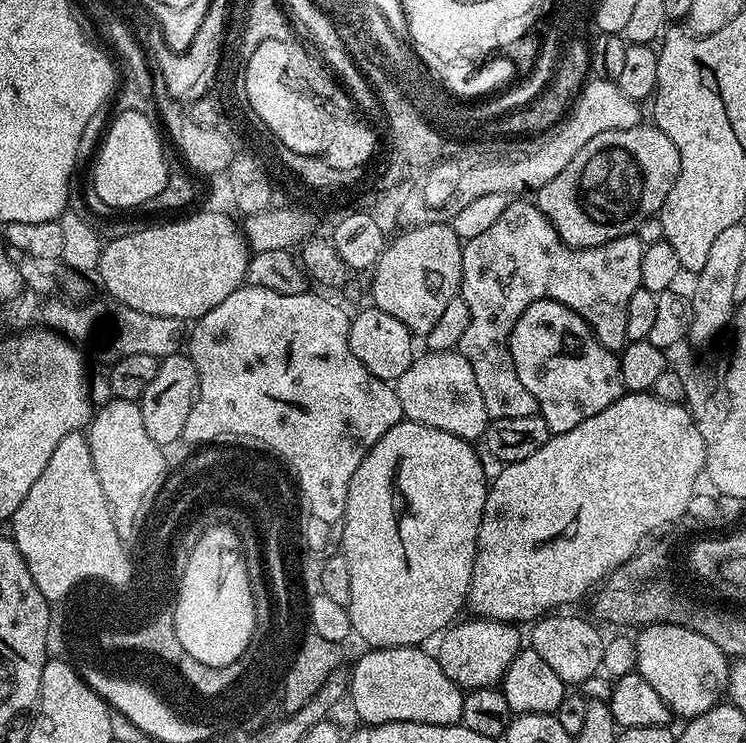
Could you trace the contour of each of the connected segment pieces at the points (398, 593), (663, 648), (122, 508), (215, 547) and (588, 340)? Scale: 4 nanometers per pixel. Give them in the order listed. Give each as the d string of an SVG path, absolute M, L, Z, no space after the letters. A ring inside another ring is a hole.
M401 419L376 445L362 458L362 466L354 470L354 478L350 478L350 494L346 494L346 514L342 525L344 532L344 548L342 554L350 566L350 598L346 605L348 617L352 623L352 631L373 648L410 648L423 645L432 635L443 633L461 615L460 607L465 607L472 581L472 571L476 561L476 539L482 522L482 514L486 506L489 477L484 477L484 464L475 452L473 441L463 440L454 434L446 434L446 430L434 430L430 426L422 426L413 420Z
M661 622L639 629L636 642L636 671L654 686L668 704L673 717L701 716L725 699L728 691L729 657L695 627L680 622Z
M109 399L109 404L104 404L95 409L94 415L87 425L86 435L90 446L90 458L94 458L94 474L98 474L98 482L102 482L102 490L106 494L108 508L114 518L114 530L118 530L118 538L122 539L124 526L128 522L141 524L147 511L155 506L156 498L165 480L169 476L170 466L164 457L165 449L150 438L146 425L142 423L142 410L139 403L134 400Z
M227 523L207 529L193 548L174 593L172 616L182 650L199 663L226 666L247 649L255 635L255 600L240 536Z
M539 300L526 306L522 318L514 322L508 345L514 370L539 402L538 415L548 423L549 433L574 430L578 422L594 418L625 395L619 355L606 350L592 335L591 326L562 302Z

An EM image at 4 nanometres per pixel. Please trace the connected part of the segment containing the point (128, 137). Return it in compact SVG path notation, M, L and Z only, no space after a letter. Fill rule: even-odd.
M121 112L117 120L108 128L104 136L104 145L96 156L96 169L92 172L92 188L96 196L108 208L134 208L140 210L147 202L161 192L170 175L170 167L164 161L164 148L160 145L160 136L156 133L153 117L136 112Z

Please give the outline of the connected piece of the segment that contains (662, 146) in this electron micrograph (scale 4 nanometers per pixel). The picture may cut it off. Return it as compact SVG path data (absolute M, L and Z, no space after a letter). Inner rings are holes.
M644 122L638 128L606 130L606 134L590 138L590 142L586 142L586 146L578 150L574 158L570 158L566 170L554 174L550 182L535 189L534 203L542 210L542 214L546 214L564 244L569 244L572 248L593 248L614 238L633 235L636 229L642 226L642 222L657 215L679 173L678 146L674 146L674 142L670 142L670 138L666 138L660 128Z

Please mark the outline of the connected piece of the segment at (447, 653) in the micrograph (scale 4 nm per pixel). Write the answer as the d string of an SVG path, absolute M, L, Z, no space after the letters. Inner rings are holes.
M461 619L453 623L439 637L440 649L435 649L434 655L439 660L446 678L459 684L461 689L491 688L503 681L506 670L520 653L522 641L520 632L516 629L519 627L502 620L471 619Z

